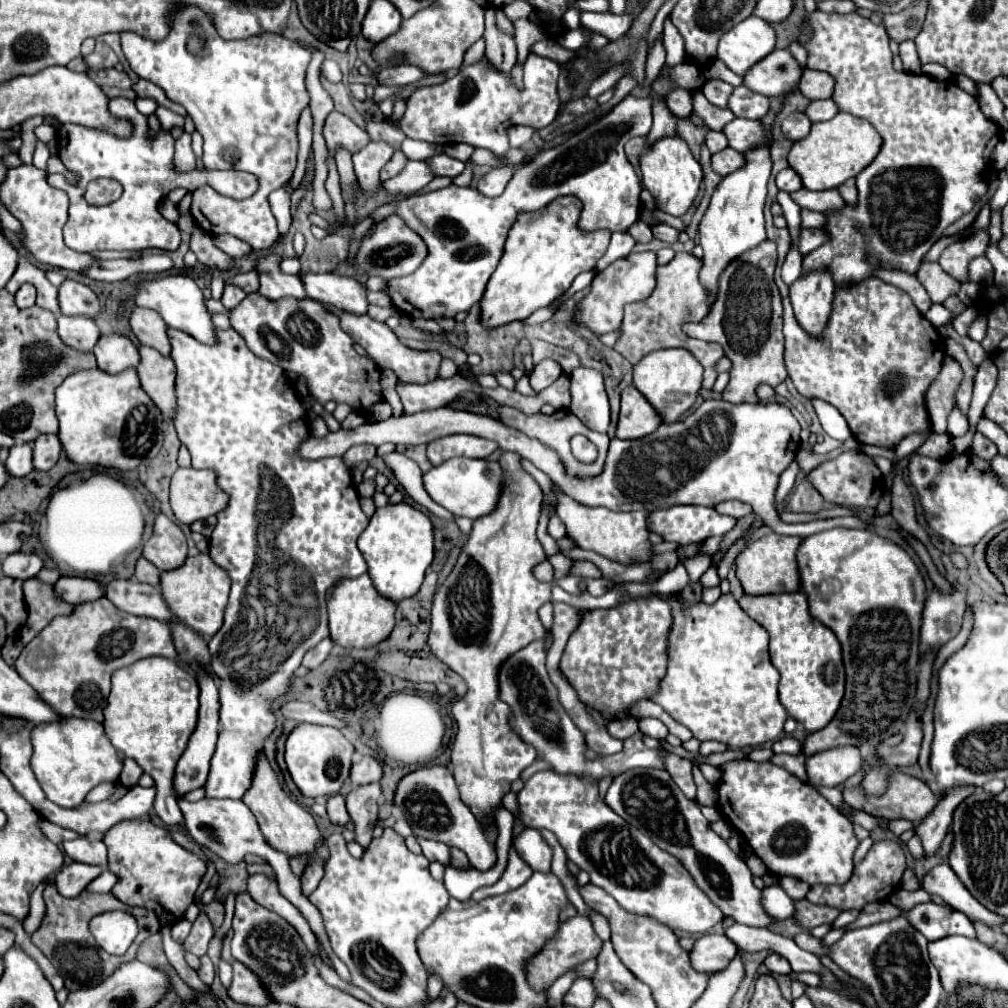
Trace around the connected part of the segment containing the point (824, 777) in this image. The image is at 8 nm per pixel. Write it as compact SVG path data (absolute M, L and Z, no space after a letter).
M837 746L827 752L819 752L807 758L809 784L817 786L839 786L849 776L861 770L863 754L857 746Z

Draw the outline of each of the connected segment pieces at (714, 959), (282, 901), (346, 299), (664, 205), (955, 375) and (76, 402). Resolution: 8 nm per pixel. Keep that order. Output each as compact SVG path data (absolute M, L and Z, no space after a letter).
M701 936L691 950L691 964L699 972L717 972L729 966L729 962L737 956L737 946L723 936Z
M253 874L253 876L249 876L247 892L249 892L261 906L267 906L269 910L275 910L279 916L283 916L287 922L291 922L291 926L295 926L295 930L299 930L299 936L303 938L307 950L309 950L313 956L321 958L317 938L315 938L315 934L311 932L307 920L305 920L305 918L299 914L299 910L279 892L275 878L271 878L271 876L267 876L267 874Z
M285 258L283 272L299 276L309 298L353 314L367 314L365 288L355 278L335 272L303 272L299 258Z
M663 138L655 142L651 148L647 148L641 156L641 172L643 186L657 200L655 208L671 216L683 216L691 208L703 180L699 162L693 158L693 154L681 138Z
M945 356L939 375L925 394L933 432L946 432L947 416L953 408L955 394L962 379L963 372L959 364L951 357Z
M99 368L71 374L57 390L57 416L63 450L77 464L133 470L143 460L155 458L163 446L163 414L143 392L135 368L119 374L107 374Z

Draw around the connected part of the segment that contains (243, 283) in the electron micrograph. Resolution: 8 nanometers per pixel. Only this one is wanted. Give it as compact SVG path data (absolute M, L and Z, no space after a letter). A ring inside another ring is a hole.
M251 270L251 272L243 272L243 274L237 274L237 276L233 276L233 278L227 278L227 282L239 284L247 294L259 290L259 275L255 270Z

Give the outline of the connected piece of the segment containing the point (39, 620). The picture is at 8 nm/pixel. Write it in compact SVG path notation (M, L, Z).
M39 578L25 580L23 594L25 594L27 612L29 612L29 618L23 626L23 630L19 632L23 644L29 644L53 618L69 616L75 610L73 604L65 602L63 598L59 598L55 594L51 584L41 582Z

